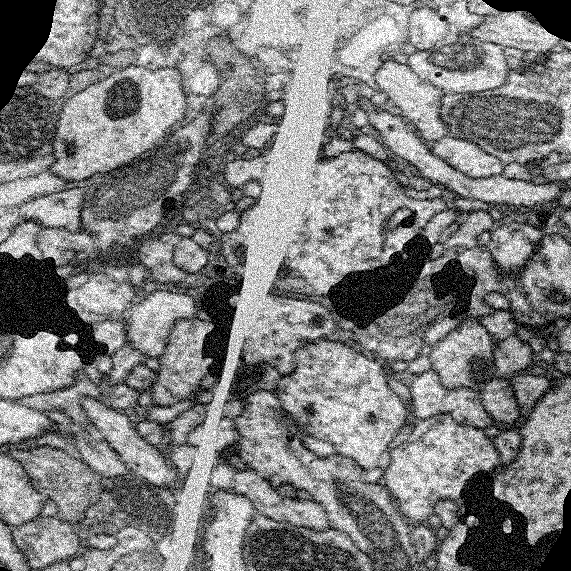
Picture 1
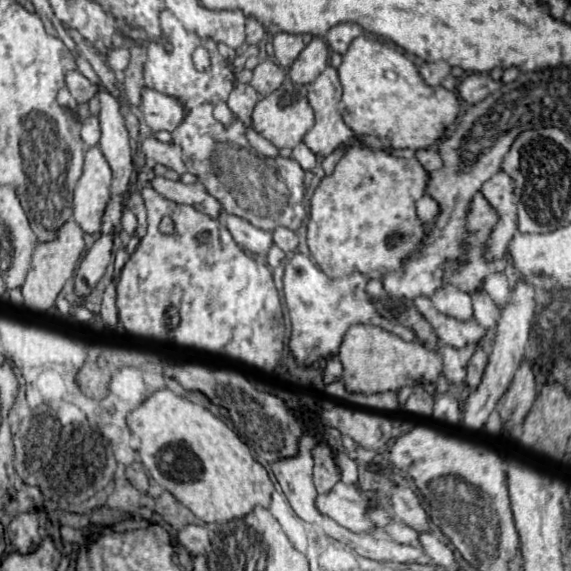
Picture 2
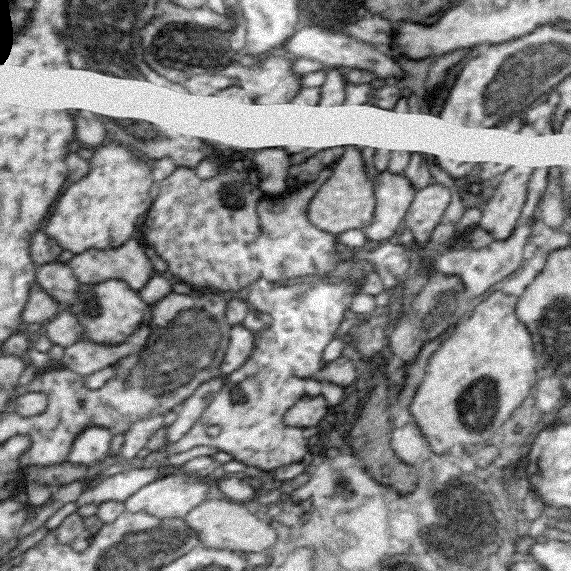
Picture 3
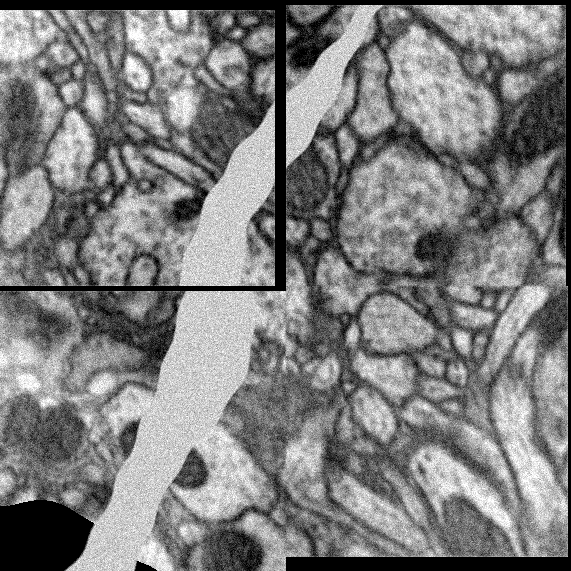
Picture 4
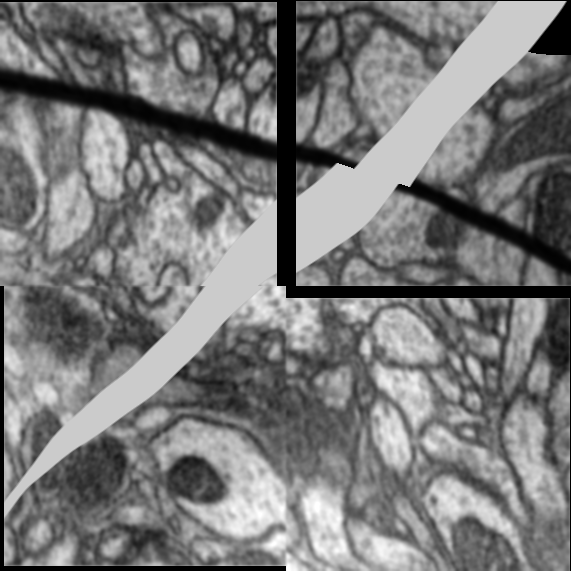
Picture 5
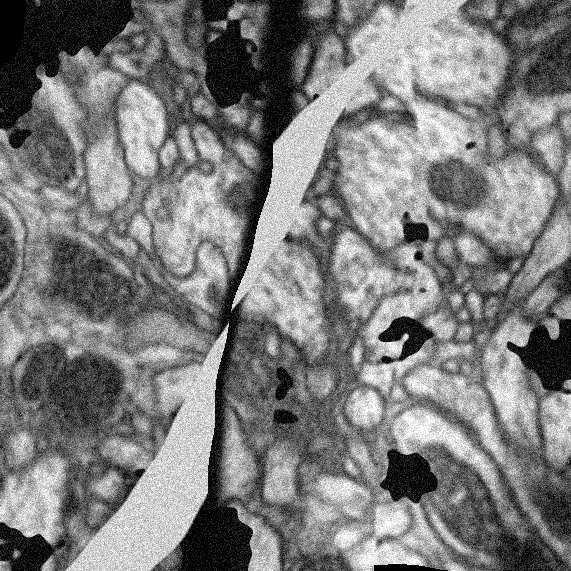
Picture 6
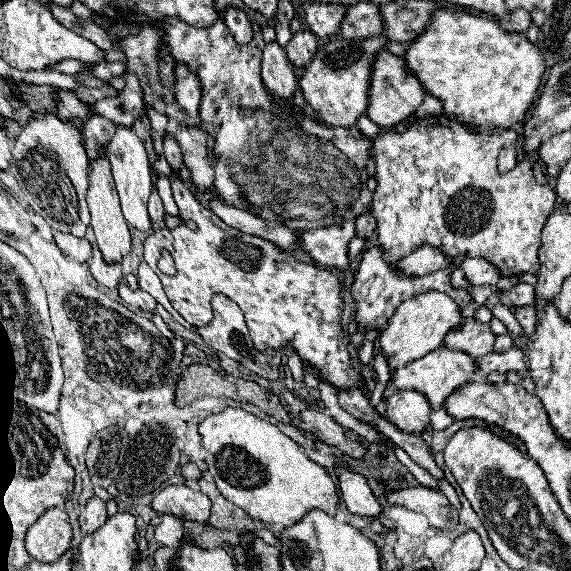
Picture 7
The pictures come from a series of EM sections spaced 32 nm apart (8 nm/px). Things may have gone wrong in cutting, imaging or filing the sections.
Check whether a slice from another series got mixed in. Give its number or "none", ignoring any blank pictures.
none

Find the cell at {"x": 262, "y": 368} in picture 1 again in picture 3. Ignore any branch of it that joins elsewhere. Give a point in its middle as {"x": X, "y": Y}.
{"x": 301, "y": 174}

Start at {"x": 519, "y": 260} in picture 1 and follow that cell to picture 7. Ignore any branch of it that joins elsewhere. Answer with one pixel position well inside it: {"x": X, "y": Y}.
{"x": 189, "y": 96}

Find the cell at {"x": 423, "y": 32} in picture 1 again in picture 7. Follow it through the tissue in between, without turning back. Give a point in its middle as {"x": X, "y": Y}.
{"x": 82, "y": 251}

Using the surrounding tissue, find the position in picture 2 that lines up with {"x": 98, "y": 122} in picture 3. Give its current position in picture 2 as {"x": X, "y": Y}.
{"x": 486, "y": 94}

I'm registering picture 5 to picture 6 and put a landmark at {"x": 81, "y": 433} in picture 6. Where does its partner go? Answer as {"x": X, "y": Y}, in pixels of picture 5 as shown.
{"x": 93, "y": 508}

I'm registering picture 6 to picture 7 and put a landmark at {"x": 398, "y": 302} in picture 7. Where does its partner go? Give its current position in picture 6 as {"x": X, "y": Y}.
{"x": 380, "y": 295}

